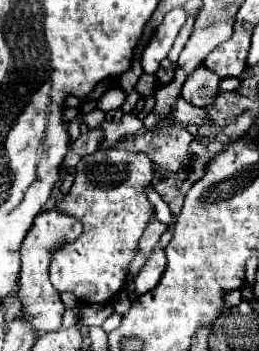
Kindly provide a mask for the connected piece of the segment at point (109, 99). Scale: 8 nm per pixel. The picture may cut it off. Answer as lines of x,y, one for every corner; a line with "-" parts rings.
111,88
111,90
107,90
107,92
99,98
97,108
99,108
99,110
103,110
103,112
117,110
117,108
121,108
121,106
123,106
125,98
127,98
127,96
125,96
125,92
123,92
121,88

